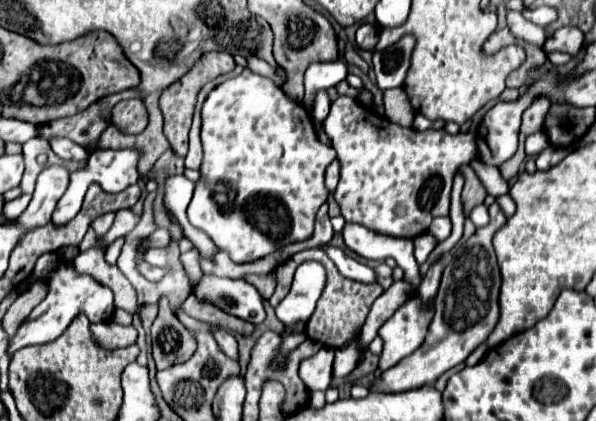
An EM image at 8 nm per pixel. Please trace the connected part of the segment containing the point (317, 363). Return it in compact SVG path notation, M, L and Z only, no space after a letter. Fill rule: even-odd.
M322 347L316 355L304 360L299 367L299 375L310 392L326 391L332 381L334 351Z

